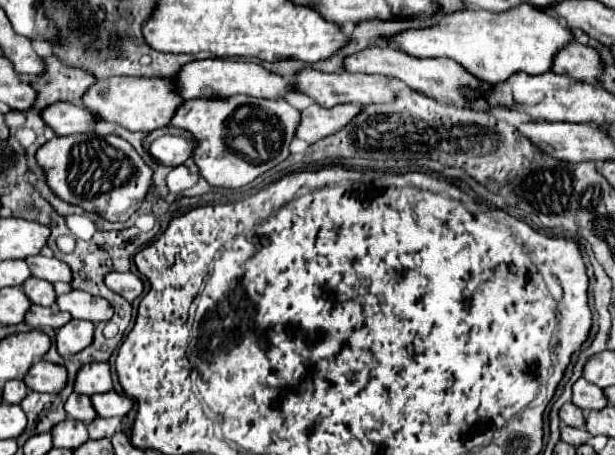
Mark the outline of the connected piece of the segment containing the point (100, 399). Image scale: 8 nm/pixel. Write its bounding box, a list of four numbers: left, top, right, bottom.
[91,392,133,418]

